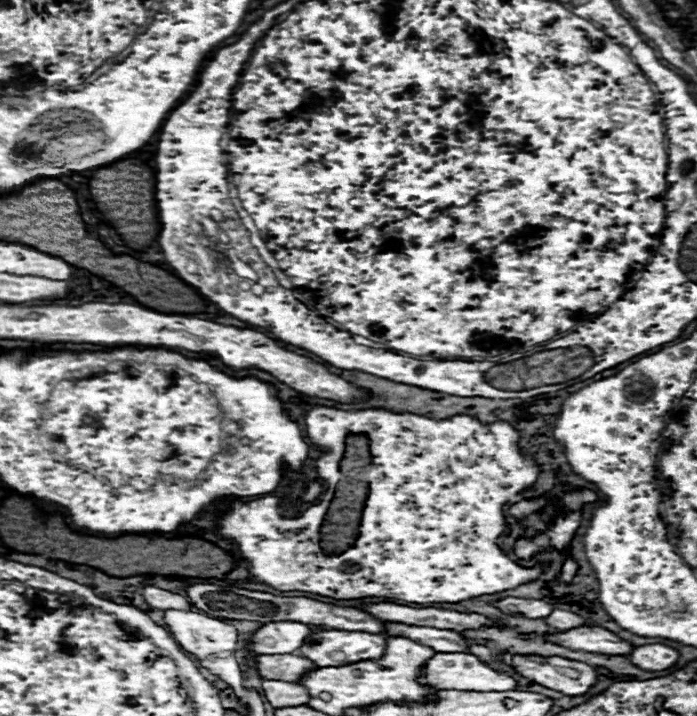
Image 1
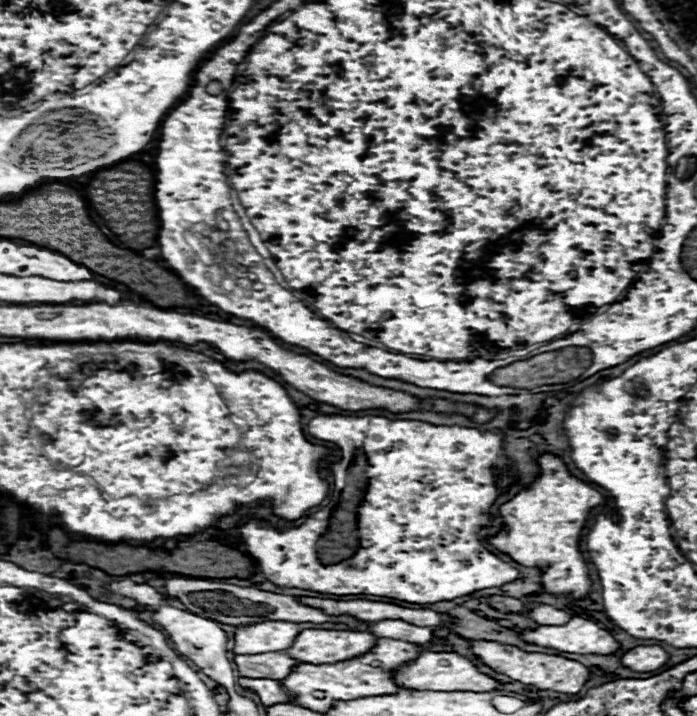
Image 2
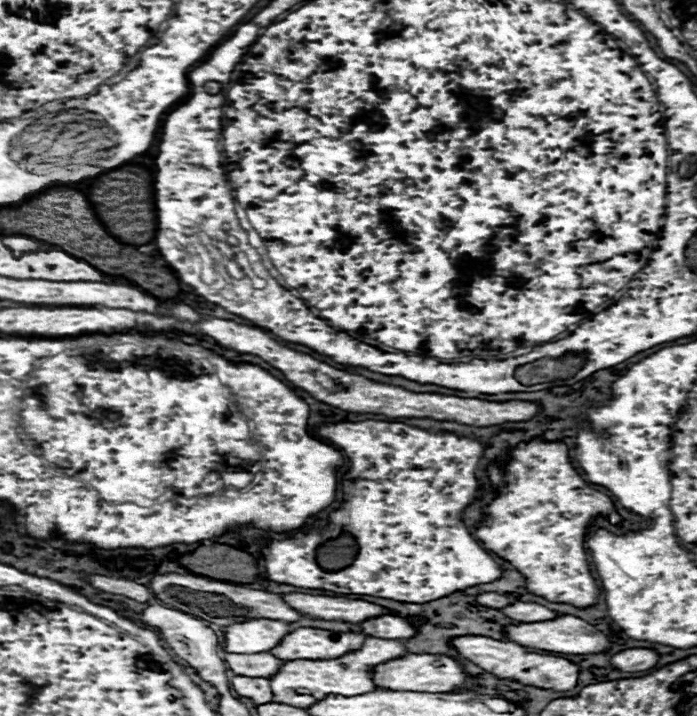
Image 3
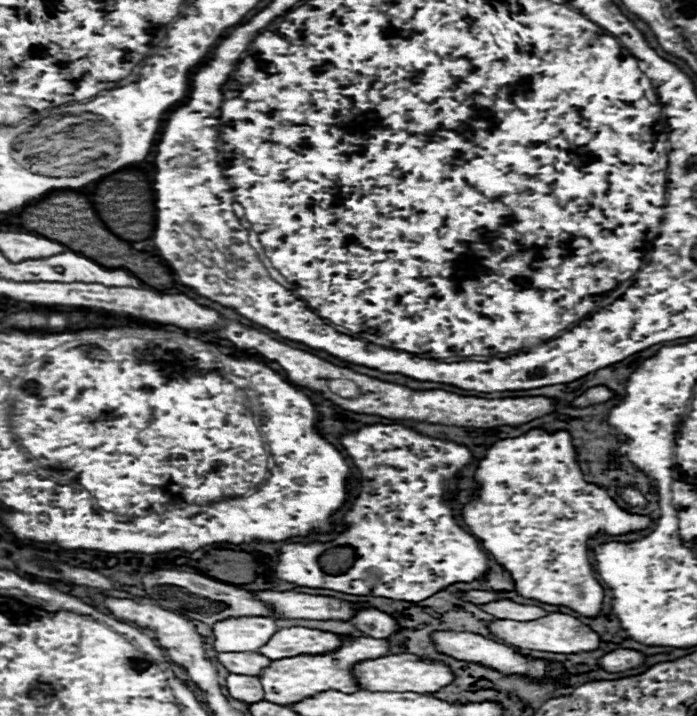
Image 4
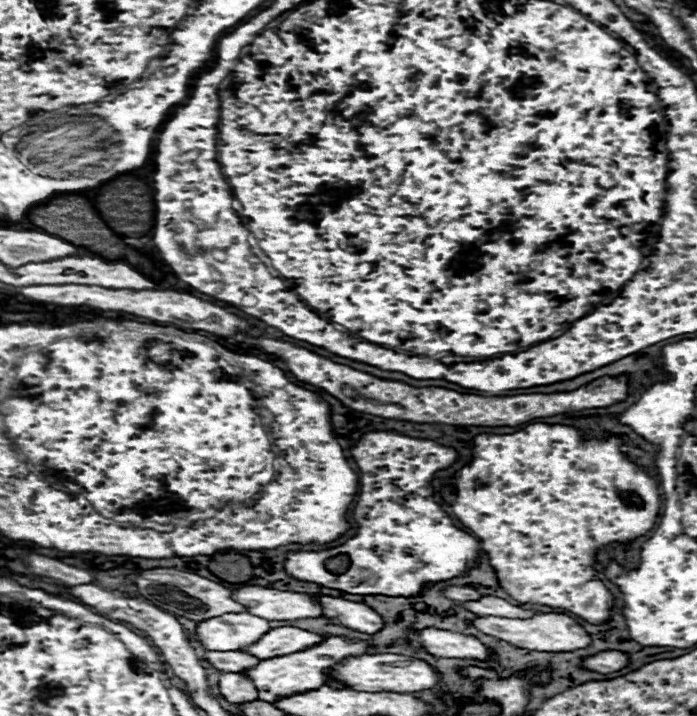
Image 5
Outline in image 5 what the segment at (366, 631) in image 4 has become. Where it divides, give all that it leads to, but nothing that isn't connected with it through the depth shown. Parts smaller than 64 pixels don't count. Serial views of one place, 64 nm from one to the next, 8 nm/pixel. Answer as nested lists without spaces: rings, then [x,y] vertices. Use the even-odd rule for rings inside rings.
[[[322,596],[320,602],[324,608],[324,616],[332,618],[336,624],[342,624],[342,626],[348,626],[352,630],[366,632],[372,636],[384,628],[382,616],[366,604],[348,602],[342,598],[332,598],[332,596]]]

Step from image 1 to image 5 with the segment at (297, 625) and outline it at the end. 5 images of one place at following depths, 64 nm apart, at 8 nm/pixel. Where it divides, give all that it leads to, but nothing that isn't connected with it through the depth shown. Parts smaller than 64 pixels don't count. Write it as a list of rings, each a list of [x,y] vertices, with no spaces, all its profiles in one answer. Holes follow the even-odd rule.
[[[224,614],[212,620],[204,620],[198,624],[196,636],[202,642],[202,646],[206,650],[220,650],[220,652],[228,652],[228,650],[242,650],[248,648],[250,644],[256,644],[266,632],[270,632],[270,622],[258,616],[250,616],[250,614]]]

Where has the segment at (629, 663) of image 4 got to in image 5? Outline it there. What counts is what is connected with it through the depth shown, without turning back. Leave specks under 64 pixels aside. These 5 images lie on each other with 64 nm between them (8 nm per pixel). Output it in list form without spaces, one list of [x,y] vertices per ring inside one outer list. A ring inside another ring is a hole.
[[[606,650],[606,652],[600,652],[596,656],[586,658],[584,666],[590,668],[590,670],[596,670],[600,674],[618,672],[618,670],[628,666],[628,654],[620,652],[620,650]]]

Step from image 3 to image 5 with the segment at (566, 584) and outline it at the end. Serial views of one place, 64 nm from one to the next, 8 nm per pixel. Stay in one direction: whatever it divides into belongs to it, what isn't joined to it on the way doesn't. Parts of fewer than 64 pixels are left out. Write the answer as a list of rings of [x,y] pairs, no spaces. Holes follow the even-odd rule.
[[[528,424],[516,434],[478,434],[470,450],[472,462],[452,478],[456,494],[446,486],[442,496],[450,502],[456,518],[476,534],[474,538],[494,566],[502,588],[520,602],[566,608],[592,624],[608,620],[612,594],[598,578],[596,552],[610,542],[628,544],[654,528],[660,506],[658,482],[626,460],[620,452],[620,440],[580,442],[580,432],[572,426]],[[620,490],[636,492],[644,500],[644,508],[626,506]]]

